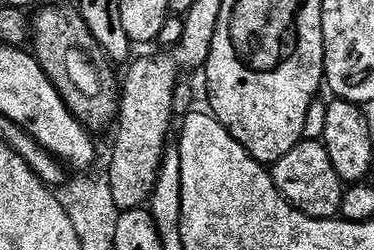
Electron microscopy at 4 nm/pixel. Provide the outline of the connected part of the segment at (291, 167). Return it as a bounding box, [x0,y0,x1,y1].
[269,140,345,219]

